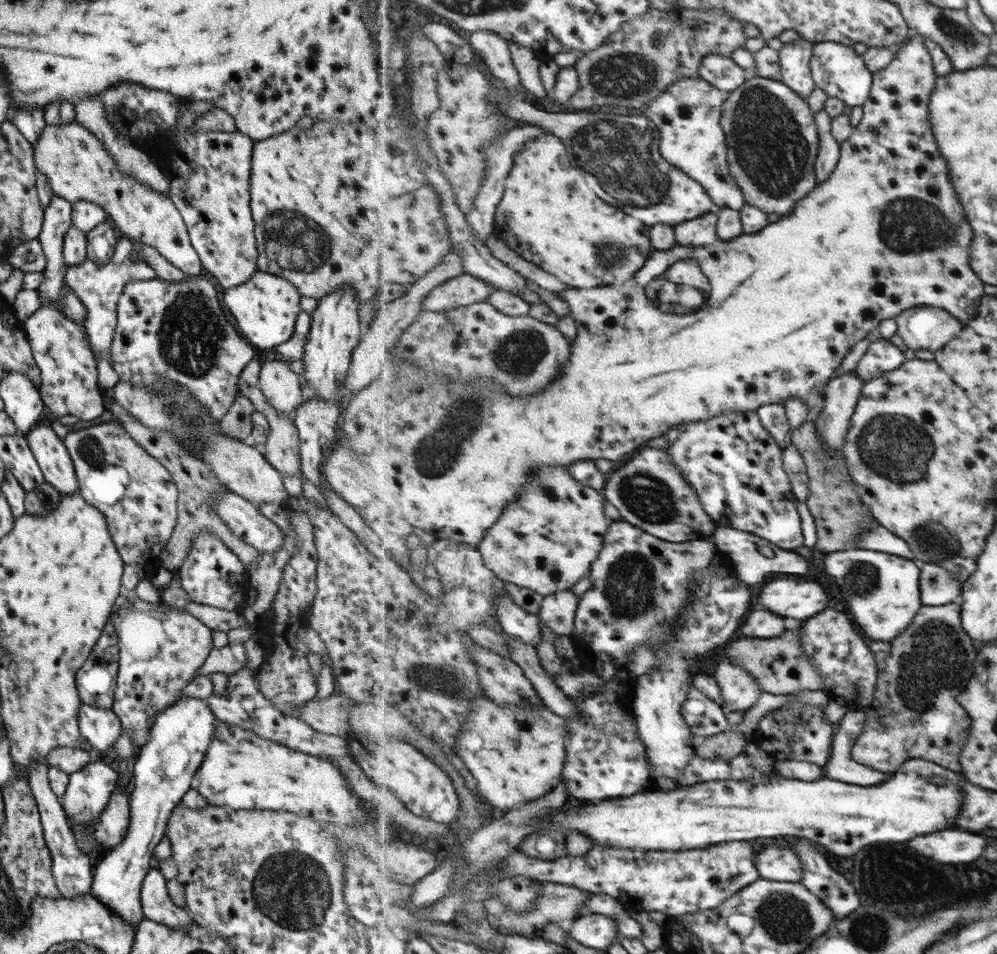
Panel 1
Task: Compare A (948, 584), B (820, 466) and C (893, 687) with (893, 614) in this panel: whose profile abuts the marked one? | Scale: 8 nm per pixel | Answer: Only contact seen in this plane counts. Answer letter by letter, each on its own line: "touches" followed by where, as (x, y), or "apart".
A: touches (920, 584)
B: touches (839, 550)
C: touches (902, 631)

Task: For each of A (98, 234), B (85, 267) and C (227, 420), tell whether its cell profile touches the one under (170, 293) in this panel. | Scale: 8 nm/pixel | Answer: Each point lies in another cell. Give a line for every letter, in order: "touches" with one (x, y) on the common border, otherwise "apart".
A: apart
B: touches (115, 325)
C: touches (230, 406)

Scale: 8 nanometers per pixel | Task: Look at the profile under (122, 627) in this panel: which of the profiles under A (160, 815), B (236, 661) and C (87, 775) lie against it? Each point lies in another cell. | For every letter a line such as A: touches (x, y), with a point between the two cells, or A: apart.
A: touches (152, 721)
B: touches (203, 661)
C: apart

